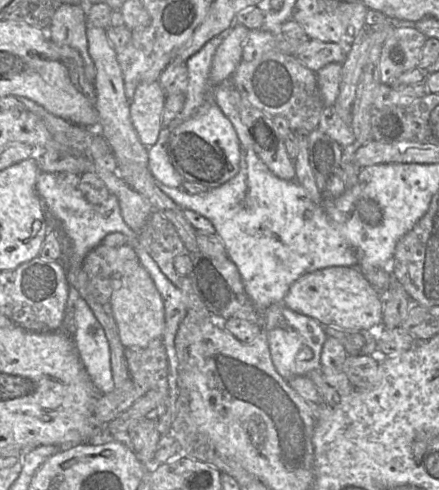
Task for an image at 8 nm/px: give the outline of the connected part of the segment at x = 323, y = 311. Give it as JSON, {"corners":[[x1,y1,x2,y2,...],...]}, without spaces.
{"corners":[[331,266,303,275,291,285,283,304,315,319,322,326,330,325,353,331,376,330,383,318,379,293,360,269,354,266]]}

